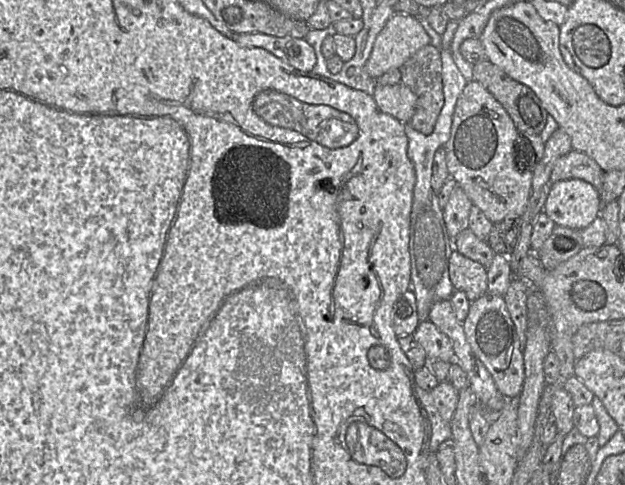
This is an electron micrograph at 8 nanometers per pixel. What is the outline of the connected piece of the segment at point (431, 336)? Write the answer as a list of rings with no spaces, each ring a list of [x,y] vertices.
[[[419,322],[413,337],[422,346],[428,359],[454,361],[455,353],[451,340],[432,322]]]

